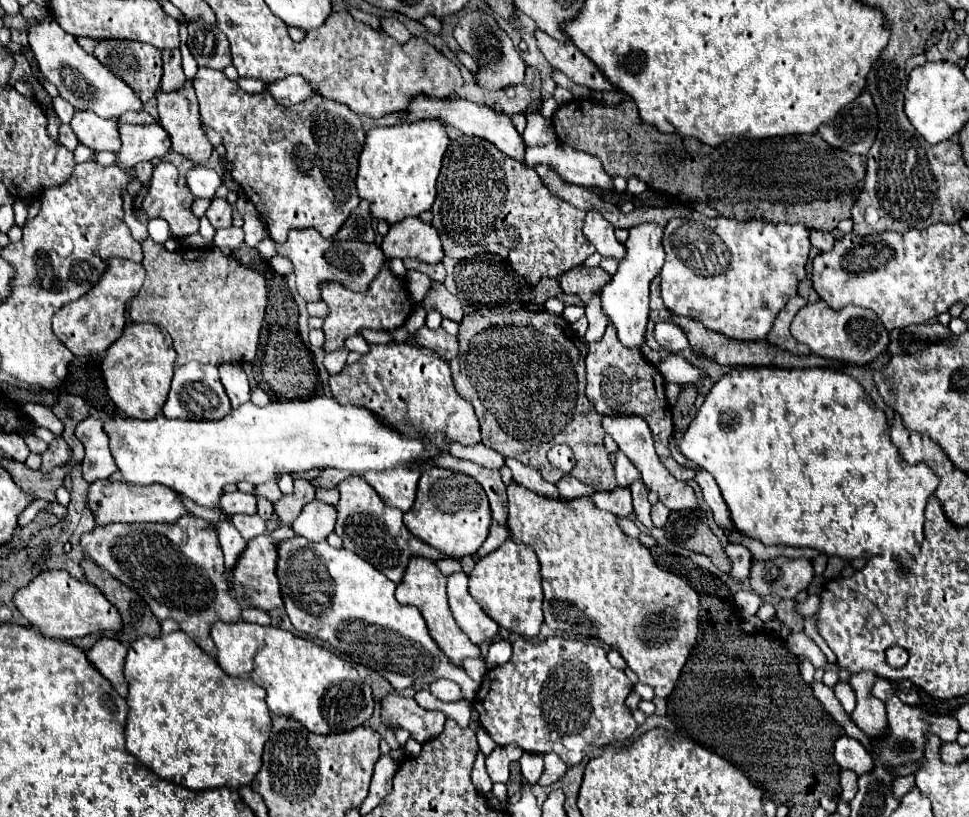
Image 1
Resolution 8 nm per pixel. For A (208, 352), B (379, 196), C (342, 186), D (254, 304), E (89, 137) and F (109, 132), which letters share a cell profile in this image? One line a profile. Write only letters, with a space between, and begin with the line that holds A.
A D
B
C
E F

